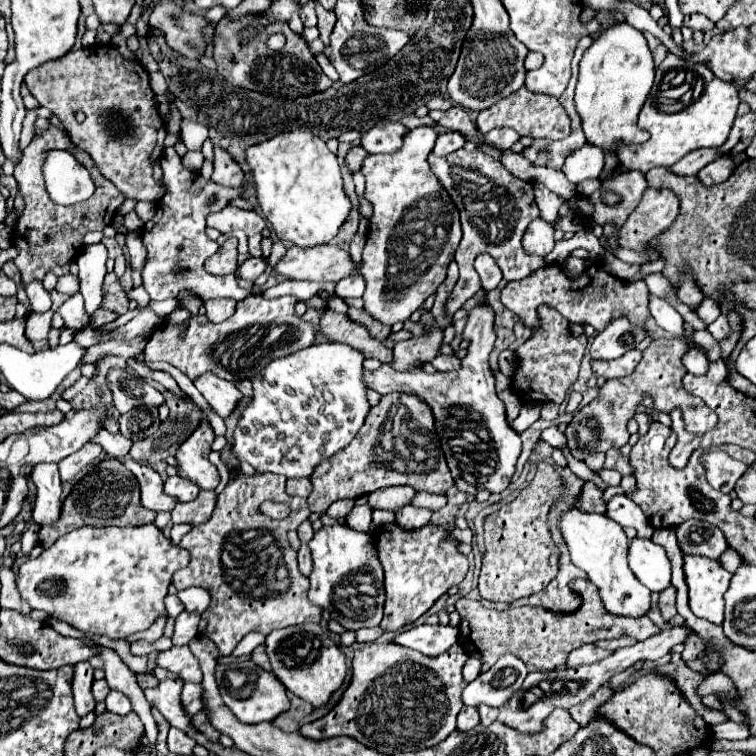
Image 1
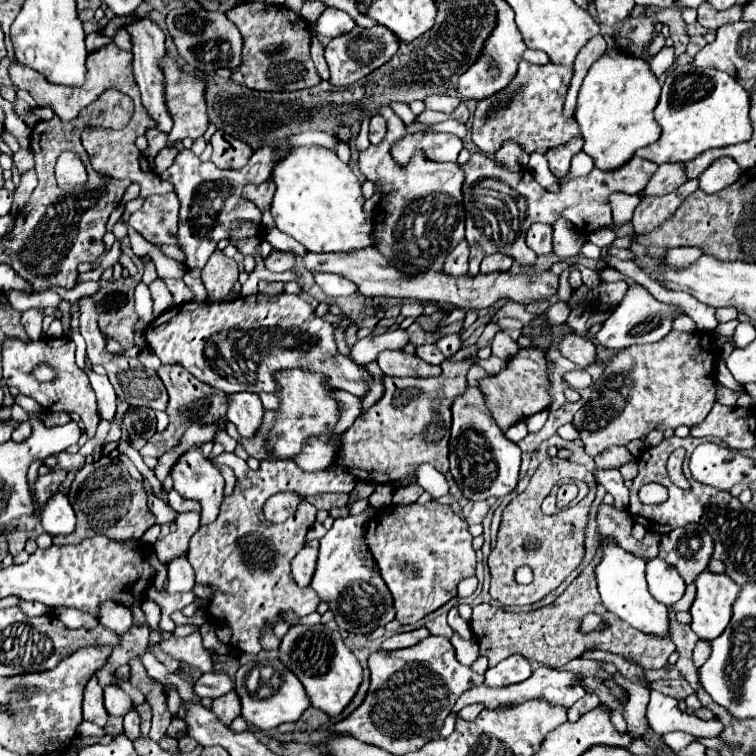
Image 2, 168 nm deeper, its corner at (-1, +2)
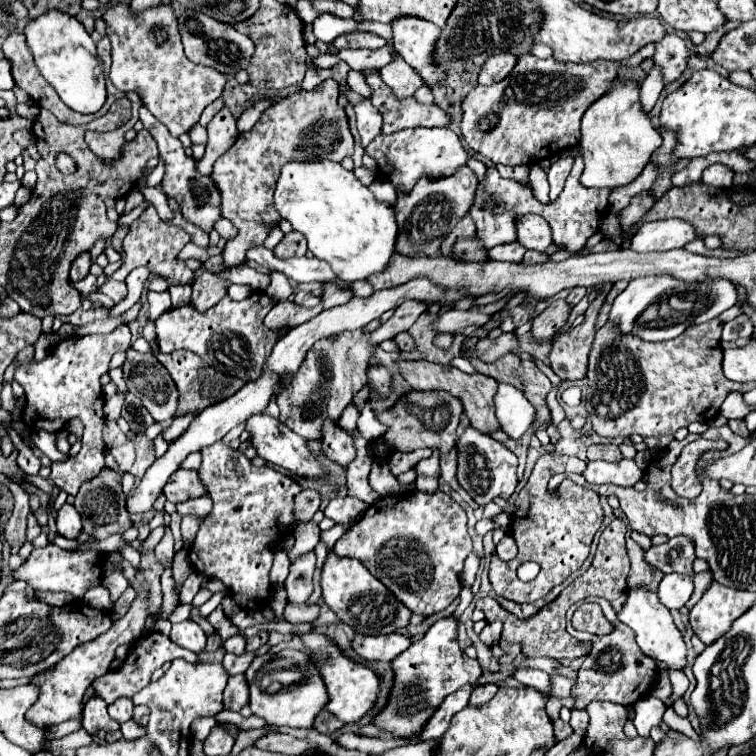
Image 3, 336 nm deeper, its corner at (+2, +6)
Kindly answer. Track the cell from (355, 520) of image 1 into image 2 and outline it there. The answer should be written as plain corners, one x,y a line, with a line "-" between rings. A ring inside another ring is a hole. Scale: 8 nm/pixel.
379,484
372,495
370,495
368,503
370,503
372,507
376,507
376,509
386,507
386,505
391,505
393,490
394,486
392,484

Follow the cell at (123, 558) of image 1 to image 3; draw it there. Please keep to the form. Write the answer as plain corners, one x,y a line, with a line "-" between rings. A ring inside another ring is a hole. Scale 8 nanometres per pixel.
49,543
43,549
33,549
27,563
15,571
15,579
25,579
33,589
65,591
65,593
71,593
75,599
83,599
87,589
97,587
101,583
101,575
103,575
103,557
99,553
93,553
93,551
73,553
53,543

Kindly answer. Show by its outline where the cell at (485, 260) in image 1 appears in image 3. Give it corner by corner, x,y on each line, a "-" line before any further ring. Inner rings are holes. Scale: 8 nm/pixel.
517,241
513,243
505,243
505,245
497,245
493,249
489,249
489,257
493,261
509,261
509,263
521,263
523,255
525,255
525,247
519,245

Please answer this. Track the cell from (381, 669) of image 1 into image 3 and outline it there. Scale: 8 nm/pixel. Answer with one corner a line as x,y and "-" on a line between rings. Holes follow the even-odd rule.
443,617
435,621
435,625
427,631
423,639
415,641
405,653
401,653
391,663
395,669
395,687
383,713
373,719
377,727
383,727
387,733
397,737
413,737
423,729
425,721
433,715
437,705
447,695
479,679
481,675
479,661
467,657
459,647
457,625
459,621
455,617

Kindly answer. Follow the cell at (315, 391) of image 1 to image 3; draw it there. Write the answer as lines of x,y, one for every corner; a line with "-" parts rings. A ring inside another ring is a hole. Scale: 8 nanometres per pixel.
449,309
437,317
435,331
437,333
451,333
451,331
457,331
457,329
467,327
467,325
481,327
481,325
487,325
491,319
493,319
493,315
487,315
487,313
477,311
477,309
471,309
471,311

